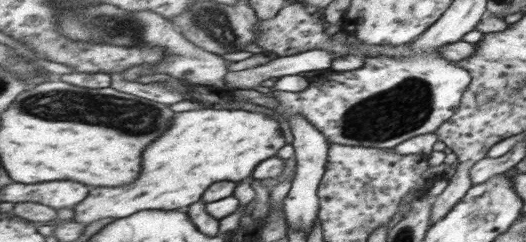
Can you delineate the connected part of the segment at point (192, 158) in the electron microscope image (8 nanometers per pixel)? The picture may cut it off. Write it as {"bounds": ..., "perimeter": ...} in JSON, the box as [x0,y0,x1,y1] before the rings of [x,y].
{"bounds":[75,110,287,224],"perimeter":[[[189,110],[177,113],[175,126],[171,126],[169,132],[159,136],[159,142],[153,142],[147,148],[147,158],[143,158],[143,174],[129,186],[119,188],[95,188],[91,190],[89,198],[83,200],[75,208],[75,220],[83,224],[93,224],[101,218],[127,218],[141,210],[179,210],[183,206],[191,206],[199,202],[205,194],[205,190],[223,180],[231,180],[240,183],[253,176],[254,170],[268,158],[287,144],[281,124],[265,114],[255,114],[247,110]]]}

